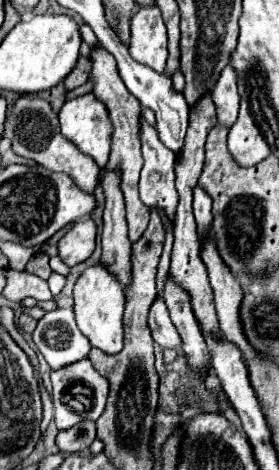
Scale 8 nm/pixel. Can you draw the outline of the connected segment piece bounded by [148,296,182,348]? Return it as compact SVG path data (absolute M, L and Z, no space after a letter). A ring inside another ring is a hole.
M162 296L156 298L156 304L152 304L148 312L148 328L152 332L154 342L160 344L160 348L180 348L182 346L182 340L170 320L170 314L168 314L168 308Z

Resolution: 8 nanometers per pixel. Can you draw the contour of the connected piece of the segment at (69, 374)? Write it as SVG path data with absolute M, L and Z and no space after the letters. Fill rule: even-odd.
M80 360L78 364L70 364L58 372L52 372L52 400L54 400L54 422L58 430L68 430L72 426L78 426L86 420L96 422L100 414L104 412L106 398L108 398L108 380L100 376L92 362Z

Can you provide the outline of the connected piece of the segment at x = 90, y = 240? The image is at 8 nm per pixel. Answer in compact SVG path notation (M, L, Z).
M82 218L74 222L74 226L60 238L58 242L58 256L68 264L76 266L88 260L94 252L96 240L96 224L92 218Z

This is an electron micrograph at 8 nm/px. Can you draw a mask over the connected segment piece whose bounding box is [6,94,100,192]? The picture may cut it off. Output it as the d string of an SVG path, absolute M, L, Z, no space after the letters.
M32 94L20 96L14 102L10 116L6 118L6 124L14 126L12 150L16 156L28 158L28 160L36 162L38 166L44 166L52 172L68 174L86 192L94 190L100 168L96 168L96 162L90 156L82 156L82 152L72 142L68 142L68 140L64 140L64 136L60 136L58 114L52 110L52 106L44 98L34 98Z

